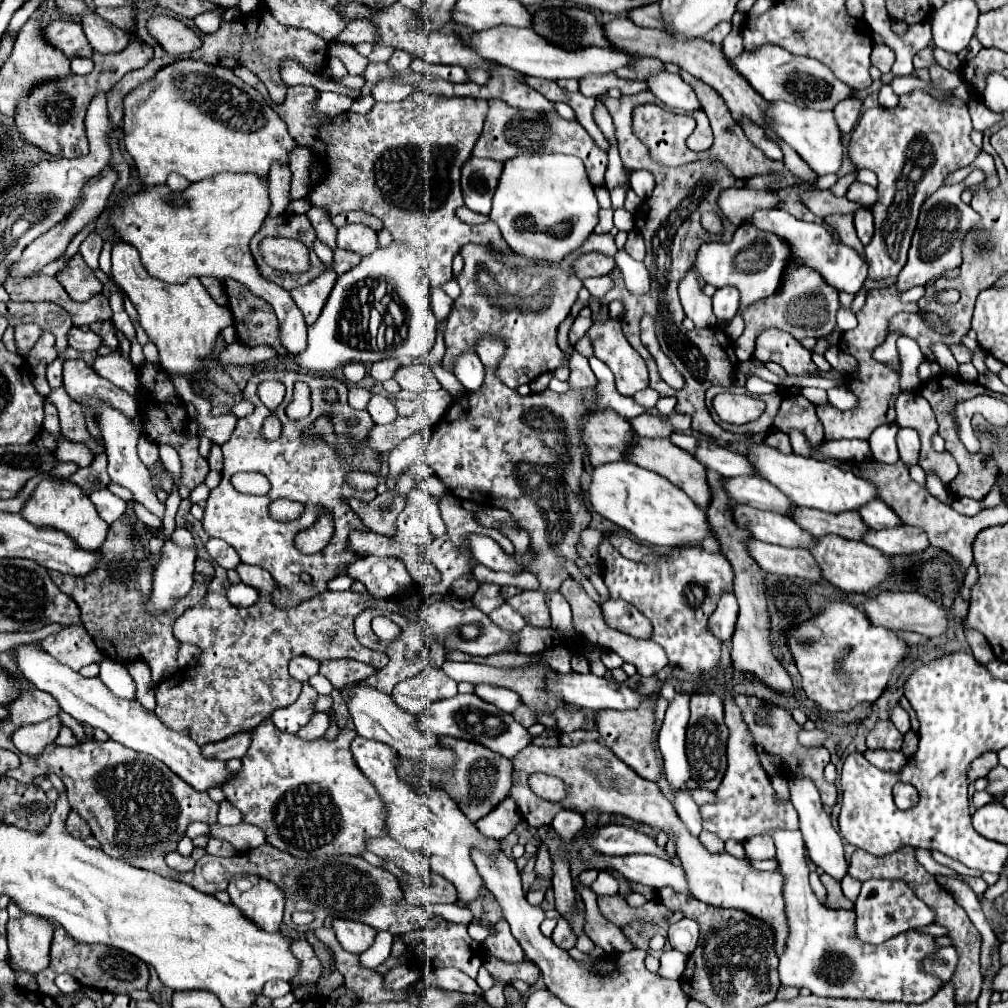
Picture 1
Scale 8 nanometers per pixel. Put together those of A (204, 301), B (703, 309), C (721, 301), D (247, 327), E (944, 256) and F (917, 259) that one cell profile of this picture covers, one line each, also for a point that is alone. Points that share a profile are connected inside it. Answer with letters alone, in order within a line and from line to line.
A
B
C
D
E F

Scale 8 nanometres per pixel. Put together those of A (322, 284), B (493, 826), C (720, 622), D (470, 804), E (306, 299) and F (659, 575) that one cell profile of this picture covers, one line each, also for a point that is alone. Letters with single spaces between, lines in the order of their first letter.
A E
B
C
D
F

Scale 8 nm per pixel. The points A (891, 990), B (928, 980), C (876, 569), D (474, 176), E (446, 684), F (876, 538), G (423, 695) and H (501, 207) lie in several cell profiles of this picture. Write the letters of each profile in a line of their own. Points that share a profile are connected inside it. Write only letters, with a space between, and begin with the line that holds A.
A B
C
D
E G
F
H

